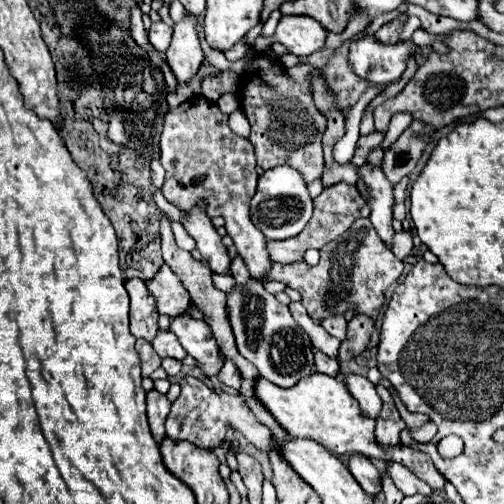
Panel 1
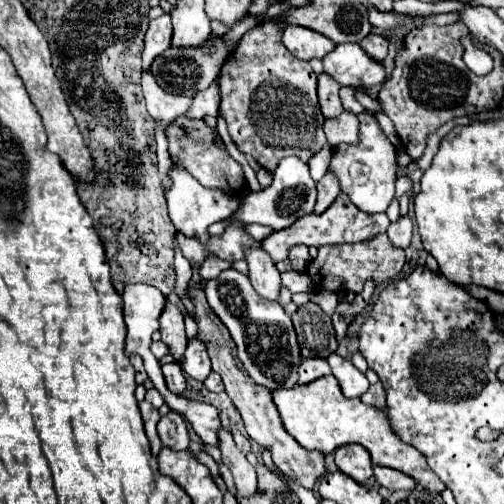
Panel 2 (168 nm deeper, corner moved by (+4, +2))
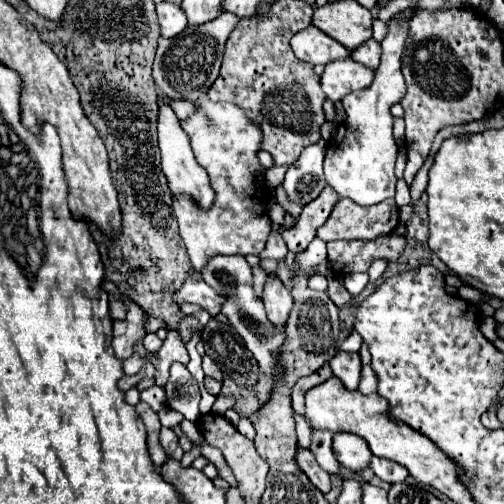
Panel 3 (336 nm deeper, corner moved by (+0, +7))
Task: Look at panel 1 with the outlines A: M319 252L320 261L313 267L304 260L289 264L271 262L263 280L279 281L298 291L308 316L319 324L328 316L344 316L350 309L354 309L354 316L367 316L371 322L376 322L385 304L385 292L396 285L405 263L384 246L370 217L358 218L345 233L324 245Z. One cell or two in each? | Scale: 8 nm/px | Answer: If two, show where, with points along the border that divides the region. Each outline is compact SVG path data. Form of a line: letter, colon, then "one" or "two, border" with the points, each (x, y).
A: one

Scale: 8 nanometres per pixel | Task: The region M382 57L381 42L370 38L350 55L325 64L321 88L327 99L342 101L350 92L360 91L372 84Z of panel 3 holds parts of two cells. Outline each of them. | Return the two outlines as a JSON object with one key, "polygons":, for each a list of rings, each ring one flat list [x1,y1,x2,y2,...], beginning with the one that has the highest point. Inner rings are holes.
{"polygons":[[[370,38,370,40,358,46,356,50,351,51,350,55,355,57,355,60,360,61,360,64,364,64,364,66,368,66,368,68,372,68,376,71,382,57,381,42]],[[349,55,325,64,321,88,327,99,333,102,342,101,350,92,360,91,361,88,372,84,374,77,374,69,360,64,360,61]]]}

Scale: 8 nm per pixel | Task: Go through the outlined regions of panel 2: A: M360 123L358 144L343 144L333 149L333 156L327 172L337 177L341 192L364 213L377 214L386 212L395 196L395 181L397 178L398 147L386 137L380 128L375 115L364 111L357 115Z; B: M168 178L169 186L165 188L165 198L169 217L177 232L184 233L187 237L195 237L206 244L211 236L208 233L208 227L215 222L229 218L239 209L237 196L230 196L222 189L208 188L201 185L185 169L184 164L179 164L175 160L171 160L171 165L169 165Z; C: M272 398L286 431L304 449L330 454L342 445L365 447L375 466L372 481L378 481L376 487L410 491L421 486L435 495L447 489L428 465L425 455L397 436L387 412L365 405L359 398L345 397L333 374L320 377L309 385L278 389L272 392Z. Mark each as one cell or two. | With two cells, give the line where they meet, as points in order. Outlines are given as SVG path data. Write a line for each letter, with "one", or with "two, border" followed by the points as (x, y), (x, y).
A: one
B: one
C: two, border (374, 465), (380, 464), (401, 470), (417, 485)

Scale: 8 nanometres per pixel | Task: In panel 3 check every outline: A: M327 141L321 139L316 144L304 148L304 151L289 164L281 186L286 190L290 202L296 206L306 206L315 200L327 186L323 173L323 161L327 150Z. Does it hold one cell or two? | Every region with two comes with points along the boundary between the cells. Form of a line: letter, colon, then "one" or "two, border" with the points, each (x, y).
A: one

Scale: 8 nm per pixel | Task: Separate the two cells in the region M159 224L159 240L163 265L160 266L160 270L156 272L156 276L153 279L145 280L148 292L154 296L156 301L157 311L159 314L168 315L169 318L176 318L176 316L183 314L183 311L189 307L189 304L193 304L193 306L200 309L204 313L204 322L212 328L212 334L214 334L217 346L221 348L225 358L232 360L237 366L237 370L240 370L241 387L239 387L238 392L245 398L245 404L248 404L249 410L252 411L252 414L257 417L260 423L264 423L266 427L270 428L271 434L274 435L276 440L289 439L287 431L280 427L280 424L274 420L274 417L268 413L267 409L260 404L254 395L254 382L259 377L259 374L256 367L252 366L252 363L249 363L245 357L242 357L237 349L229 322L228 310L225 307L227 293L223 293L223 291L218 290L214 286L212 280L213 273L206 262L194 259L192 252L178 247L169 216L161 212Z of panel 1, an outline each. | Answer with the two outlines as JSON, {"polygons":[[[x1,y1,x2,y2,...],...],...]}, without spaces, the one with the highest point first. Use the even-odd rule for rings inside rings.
{"polygons":[[[161,212,159,224,159,240,163,262,166,262,167,265,171,267,173,274,177,276,177,279,180,279,182,286,184,286,185,290,189,293,191,304,204,313,203,320,210,328,212,328,212,334,214,334,217,346,221,348,225,358,232,360,237,366,237,370,240,370,241,387,239,387,238,392,245,398,245,404,248,404,249,410,252,411,252,414,257,417,260,423,264,423,266,427,270,428,271,434,274,435,276,440,289,439,287,431,284,431,284,429,280,427,280,424,274,420,274,417,268,413,267,409,260,404,259,400,257,400,254,395,254,382,259,377,259,374,256,367,252,366,252,363,249,363,245,357,242,357,237,349,235,337,229,322,228,310,227,307,225,307,227,293,223,293,223,291,218,290,217,287,214,286,212,280,213,273,206,262,194,259,194,257,192,257,192,252,185,251,185,249,180,249,180,247,178,247,169,216]],[[163,262,153,279,145,280,145,285,154,296,159,314,176,318,191,304,188,291,166,262]]]}

